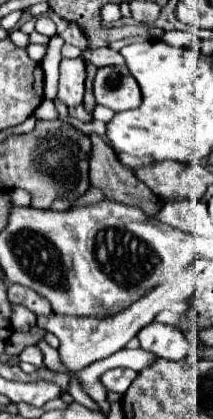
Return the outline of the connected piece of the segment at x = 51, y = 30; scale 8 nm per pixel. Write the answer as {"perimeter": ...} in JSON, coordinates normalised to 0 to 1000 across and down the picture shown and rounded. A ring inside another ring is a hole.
{"perimeter":[[[178,41],[169,45],[169,74],[197,79],[197,84],[216,84],[216,88],[244,88],[244,84],[263,84],[263,60],[225,41]]]}

